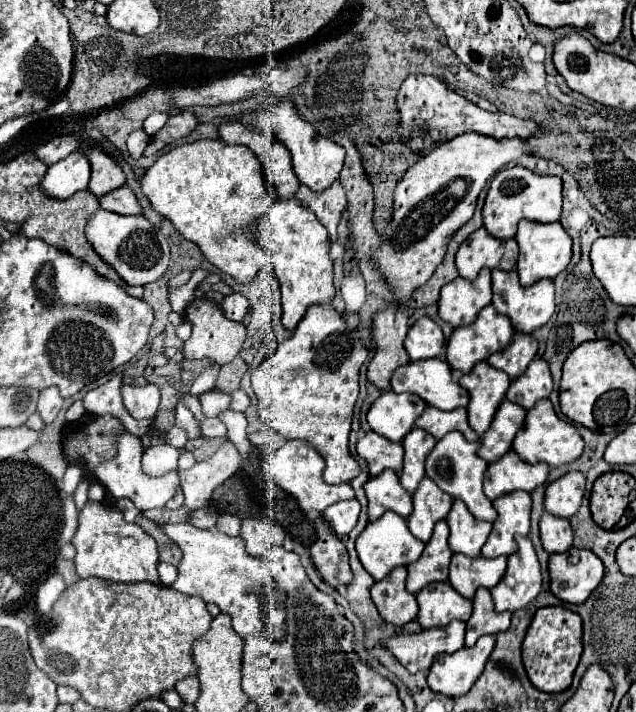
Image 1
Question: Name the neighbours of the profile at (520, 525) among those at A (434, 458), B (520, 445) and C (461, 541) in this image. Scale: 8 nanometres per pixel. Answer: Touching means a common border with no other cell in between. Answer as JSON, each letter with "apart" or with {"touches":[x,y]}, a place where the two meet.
{"A":{"touches":[495,511]},"B":"apart","C":{"touches":[486,539]}}

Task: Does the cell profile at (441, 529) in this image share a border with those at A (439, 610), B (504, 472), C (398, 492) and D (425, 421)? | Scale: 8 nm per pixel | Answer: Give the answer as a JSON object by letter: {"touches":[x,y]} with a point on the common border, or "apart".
{"A":{"touches":[431,583]},"B":"apart","C":"apart","D":"apart"}

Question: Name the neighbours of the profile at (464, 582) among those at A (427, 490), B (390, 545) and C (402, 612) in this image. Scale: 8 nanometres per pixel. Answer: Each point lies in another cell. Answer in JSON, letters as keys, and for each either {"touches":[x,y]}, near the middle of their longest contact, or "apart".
{"A":"apart","B":"apart","C":"apart"}

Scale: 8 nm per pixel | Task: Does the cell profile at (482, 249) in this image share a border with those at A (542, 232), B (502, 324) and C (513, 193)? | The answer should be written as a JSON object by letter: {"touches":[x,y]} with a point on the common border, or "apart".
{"A":{"touches":[518,252]},"B":"apart","C":{"touches":[496,236]}}

